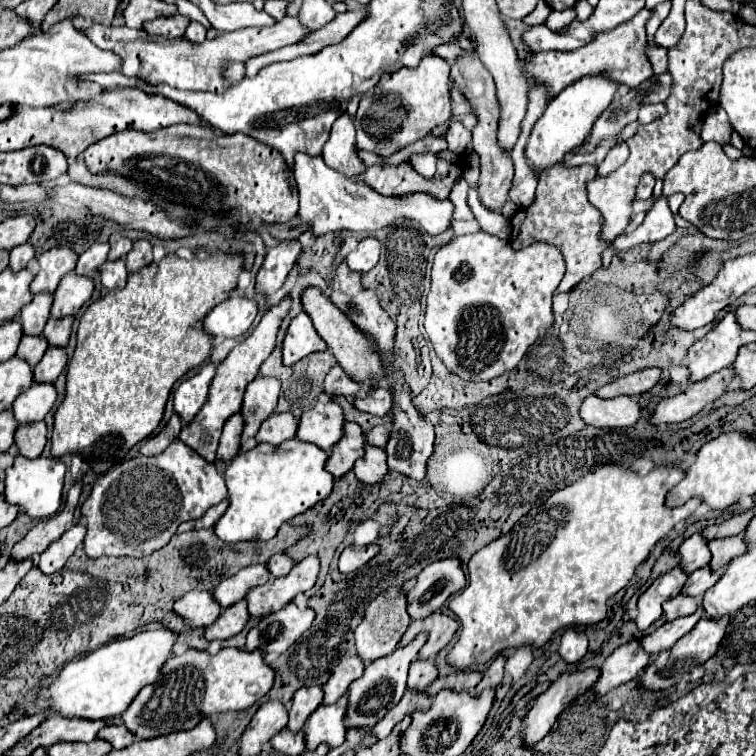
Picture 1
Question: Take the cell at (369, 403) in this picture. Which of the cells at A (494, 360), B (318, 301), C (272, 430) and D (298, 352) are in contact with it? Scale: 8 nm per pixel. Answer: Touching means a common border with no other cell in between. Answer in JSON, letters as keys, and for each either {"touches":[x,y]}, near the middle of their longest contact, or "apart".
{"A":"apart","B":{"touches":[376,386]},"C":"apart","D":"apart"}

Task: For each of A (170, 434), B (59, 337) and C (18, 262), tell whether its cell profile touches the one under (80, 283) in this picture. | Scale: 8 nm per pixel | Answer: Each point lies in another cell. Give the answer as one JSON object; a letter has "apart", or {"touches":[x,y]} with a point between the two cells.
{"A":"apart","B":{"touches":[61,317]},"C":"apart"}

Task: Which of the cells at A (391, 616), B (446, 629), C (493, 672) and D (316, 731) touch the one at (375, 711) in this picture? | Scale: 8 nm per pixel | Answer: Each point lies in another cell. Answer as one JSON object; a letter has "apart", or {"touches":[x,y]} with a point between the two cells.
{"A":{"touches":[381,657]},"B":{"touches":[413,639]},"C":"apart","D":{"touches":[344,712]}}

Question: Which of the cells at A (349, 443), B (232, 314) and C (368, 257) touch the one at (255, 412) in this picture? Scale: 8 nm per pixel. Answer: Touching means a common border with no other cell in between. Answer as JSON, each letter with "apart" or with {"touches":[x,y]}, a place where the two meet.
{"A":"apart","B":"apart","C":"apart"}

